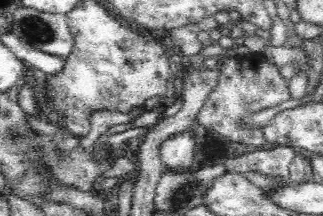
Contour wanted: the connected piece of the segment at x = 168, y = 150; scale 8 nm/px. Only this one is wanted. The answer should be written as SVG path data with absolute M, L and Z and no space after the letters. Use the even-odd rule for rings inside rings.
M194 126L170 138L160 140L159 157L166 169L173 172L187 171L187 168L192 166L196 146L193 128Z

